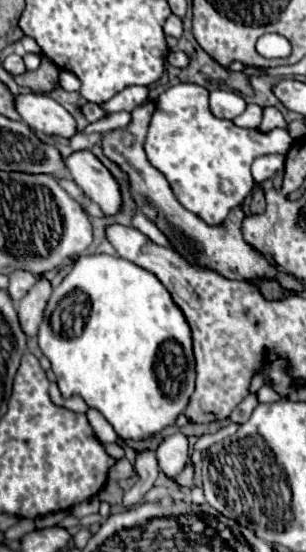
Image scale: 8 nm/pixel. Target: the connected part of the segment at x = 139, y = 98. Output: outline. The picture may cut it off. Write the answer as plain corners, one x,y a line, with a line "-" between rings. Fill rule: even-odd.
127,87
127,89
123,89
123,93
117,93
111,101
101,103
101,107
111,113
115,113
115,111
129,111
131,113
145,99
147,99
147,87

